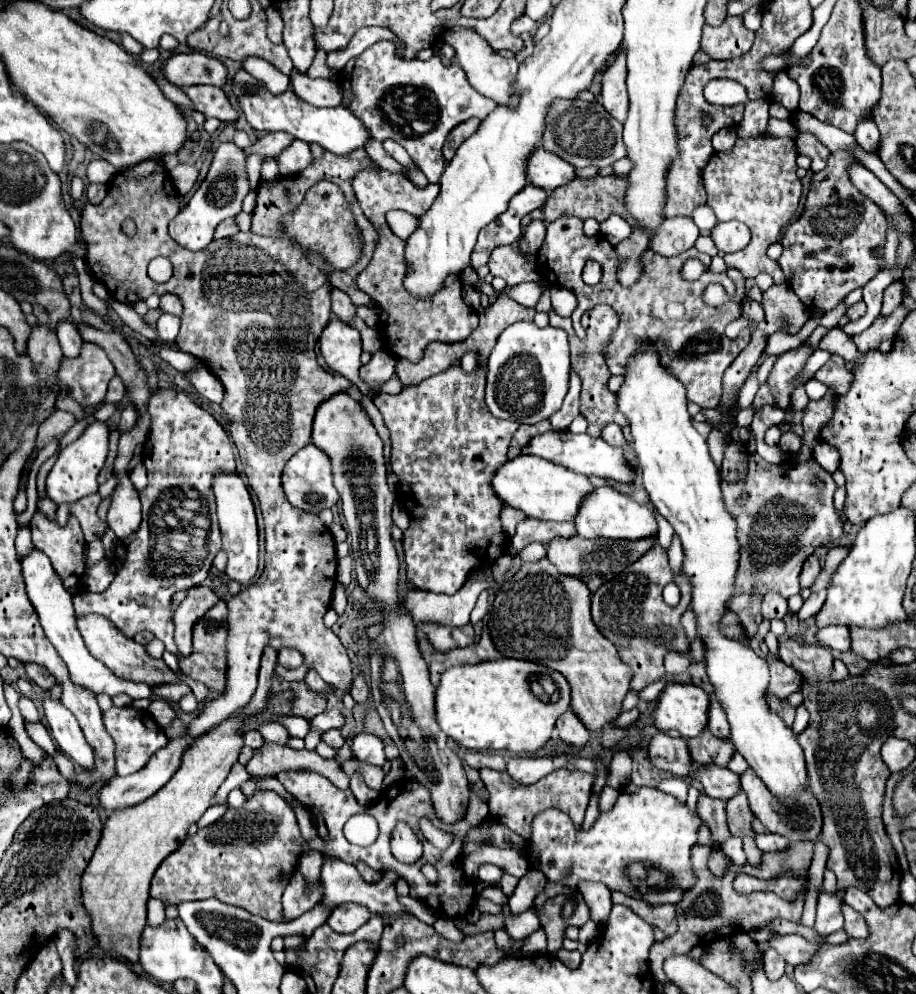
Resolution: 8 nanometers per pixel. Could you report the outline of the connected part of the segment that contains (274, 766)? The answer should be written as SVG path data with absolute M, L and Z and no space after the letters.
M266 742L262 748L254 750L254 756L246 764L252 776L276 776L280 772L310 770L326 776L340 790L350 788L350 778L340 772L340 764L334 760L324 760L310 750L292 750L274 742Z

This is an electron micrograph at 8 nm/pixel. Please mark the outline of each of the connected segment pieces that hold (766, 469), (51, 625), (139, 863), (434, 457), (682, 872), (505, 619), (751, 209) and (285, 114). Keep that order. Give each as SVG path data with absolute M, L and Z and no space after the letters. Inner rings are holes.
M750 432L750 440L746 442L746 460L748 470L744 480L722 482L722 500L738 524L740 542L740 562L728 610L738 616L746 642L750 642L758 634L758 626L762 622L760 602L764 594L778 592L786 598L798 594L804 560L814 554L818 546L826 546L844 534L844 518L834 508L832 500L836 482L814 458L798 462L794 456L788 462L770 464L756 454L756 436ZM816 476L826 484L822 492L816 492L810 482ZM740 492L748 492L750 498L746 504L736 504Z
M32 548L20 562L22 562L22 572L24 572L24 582L26 582L30 602L34 604L34 608L40 616L40 624L44 628L46 638L54 644L54 648L58 650L58 654L66 662L72 682L90 688L94 694L104 692L108 696L114 696L114 694L120 694L120 692L128 692L128 696L132 696L132 698L152 698L154 692L148 684L138 684L138 682L116 678L100 660L90 656L90 652L84 646L84 640L82 640L80 632L76 628L73 596L68 589L64 588L62 580L54 572L48 556L42 554L38 548Z
M266 648L260 662L258 688L244 710L230 720L224 720L220 726L210 730L184 752L180 768L174 776L148 800L130 806L126 810L114 812L102 830L102 840L82 876L82 904L92 920L92 934L96 946L104 952L114 952L120 948L120 956L128 962L138 962L138 938L146 926L146 902L150 898L148 888L150 880L170 852L174 852L186 838L190 824L196 824L198 818L212 806L212 798L220 784L226 780L232 764L238 760L242 742L240 718L254 716L266 708L266 694L274 678L278 652Z
M456 364L414 387L403 387L397 395L382 393L378 398L378 408L386 428L390 430L390 468L400 478L398 500L412 516L410 528L404 532L402 542L408 580L416 588L444 594L458 592L468 574L476 568L472 560L462 560L468 554L464 550L482 550L490 562L502 554L504 530L500 526L500 510L504 504L492 496L492 488L488 488L488 476L492 476L492 472L496 472L496 468L508 460L508 446L520 424L514 420L500 420L488 412L484 402L484 386L486 374L480 366L474 368L472 374L464 374L460 364Z
M630 784L630 792L620 792L614 808L600 812L590 830L576 828L568 814L558 808L540 812L532 822L532 838L526 842L524 852L532 868L540 870L548 880L562 882L570 892L580 882L602 882L610 890L642 898L650 904L676 904L684 894L684 888L692 886L690 848L696 844L700 818L692 816L688 806L674 796L656 788L644 788ZM640 862L658 868L668 876L672 888L646 888L642 894L628 878L628 866Z
M542 558L538 562L524 562L518 574L514 574L510 582L504 582L496 592L488 628L502 656L532 660L564 674L564 678L572 686L570 706L588 730L600 730L606 722L612 722L620 714L620 702L630 690L628 680L632 678L632 672L624 668L624 662L620 660L614 644L608 642L608 638L604 638L594 626L590 616L590 590L580 578L560 574L548 558Z
M758 136L752 140L736 142L732 152L716 152L702 170L702 186L708 194L708 206L714 210L718 220L738 220L744 222L750 232L750 244L732 256L734 262L728 266L742 272L744 278L756 278L760 272L766 272L774 278L774 284L780 284L784 278L782 268L766 256L766 248L774 244L792 220L798 210L802 184L796 176L796 146L792 138L774 138Z
M238 70L234 74L232 92L234 92L238 106L242 108L246 120L250 122L250 126L260 130L260 132L282 130L282 132L288 132L294 138L304 140L308 144L316 142L334 154L348 154L356 148L362 148L366 144L366 140L370 138L368 130L360 124L360 120L356 116L352 116L352 112L348 108L342 108L342 106L318 108L318 106L312 106L306 100L298 98L290 90L286 90L282 94L272 94L264 86L264 82L260 82L252 74L248 74L246 70Z

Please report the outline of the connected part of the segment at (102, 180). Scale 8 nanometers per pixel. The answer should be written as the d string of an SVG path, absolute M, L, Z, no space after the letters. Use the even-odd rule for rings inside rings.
M92 160L86 168L86 178L88 182L94 182L94 184L108 184L108 180L112 180L112 176L116 174L116 168L106 160Z

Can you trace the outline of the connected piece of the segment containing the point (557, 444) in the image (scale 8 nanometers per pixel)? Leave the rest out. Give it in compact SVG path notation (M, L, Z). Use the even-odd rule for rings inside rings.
M550 430L546 434L538 434L526 446L522 446L522 454L534 454L534 456L546 458L554 464L560 464L560 466L576 472L576 474L594 474L600 478L614 478L620 482L632 482L636 478L636 474L626 464L624 456L618 448L612 448L602 438L590 438L588 434L572 434L570 430L566 430L566 432Z

